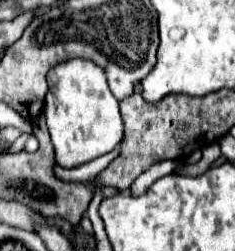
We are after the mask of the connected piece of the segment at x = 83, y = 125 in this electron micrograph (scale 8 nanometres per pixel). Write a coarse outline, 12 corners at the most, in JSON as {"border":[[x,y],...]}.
{"border":[[101,66],[49,70],[45,118],[59,166],[121,142],[123,120]]}

